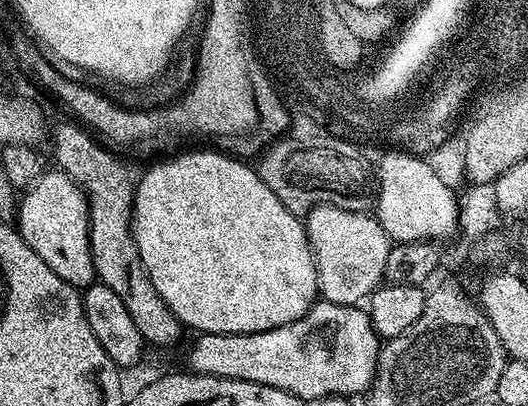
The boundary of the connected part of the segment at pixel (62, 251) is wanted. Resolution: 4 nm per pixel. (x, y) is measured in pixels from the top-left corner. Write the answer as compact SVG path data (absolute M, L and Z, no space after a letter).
M57 169L47 170L42 174L35 183L25 188L24 194L17 200L16 212L16 230L22 236L22 240L32 249L32 253L36 253L36 257L40 257L40 261L44 261L44 265L48 265L48 269L52 269L52 273L56 273L56 277L60 277L68 285L85 289L95 282L94 262L92 261L92 253L90 252L90 204L86 202L86 194L74 184L74 182L65 175L63 171Z

